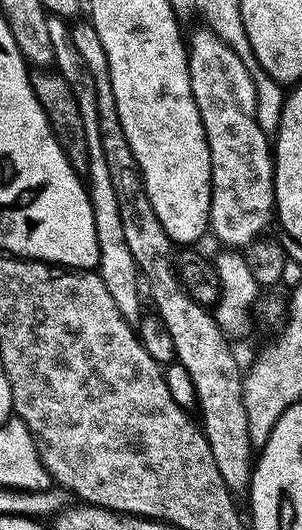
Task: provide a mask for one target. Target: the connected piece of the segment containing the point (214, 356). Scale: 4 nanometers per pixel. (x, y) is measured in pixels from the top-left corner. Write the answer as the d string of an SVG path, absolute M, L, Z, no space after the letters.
M80 21L72 27L74 45L78 45L78 53L86 57L90 65L90 73L94 73L98 97L98 113L100 114L100 133L102 135L102 153L106 153L106 165L110 165L110 181L114 181L114 193L118 193L118 209L122 211L122 226L126 232L126 241L130 245L130 253L134 253L136 266L146 280L146 287L152 290L152 299L156 302L155 314L162 327L173 339L175 358L179 366L193 378L197 391L199 418L202 420L204 436L210 441L210 449L214 449L214 461L218 461L218 473L222 473L222 481L226 481L228 490L233 493L247 492L252 486L254 470L254 448L250 441L250 425L246 417L244 404L244 375L240 371L240 363L232 352L229 336L221 330L215 314L198 301L190 297L190 293L182 284L178 274L178 263L172 259L174 244L172 238L162 229L162 221L154 213L148 200L148 190L144 187L144 174L140 172L138 161L134 157L134 149L130 149L130 141L126 141L126 133L118 117L118 105L112 96L112 78L110 65L106 57L106 49L102 45L102 37L98 37L95 26L91 22Z

